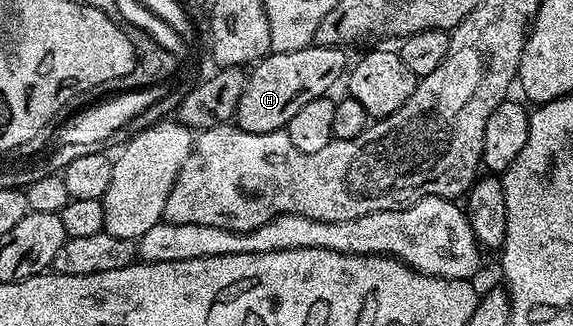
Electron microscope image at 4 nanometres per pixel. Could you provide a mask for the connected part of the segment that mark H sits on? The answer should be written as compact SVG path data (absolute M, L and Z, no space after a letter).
M312 44L301 48L297 52L289 52L288 54L276 54L274 52L262 58L260 62L254 63L253 69L246 75L247 83L241 92L241 100L235 109L234 121L245 132L273 132L286 127L289 120L293 120L293 116L305 104L309 104L309 100L317 100L324 96L330 95L331 89L335 86L335 81L344 77L345 71L348 69L347 62L348 51L337 46L321 46Z

